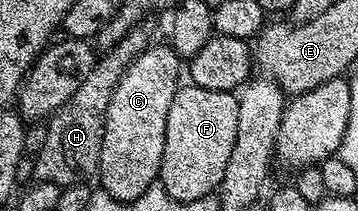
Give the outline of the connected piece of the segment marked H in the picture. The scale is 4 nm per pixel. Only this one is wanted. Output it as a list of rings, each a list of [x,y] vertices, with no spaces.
[[[143,24],[132,28],[120,44],[101,51],[100,57],[95,61],[92,72],[68,96],[68,100],[54,114],[51,114],[45,123],[46,135],[44,148],[33,155],[35,160],[34,178],[39,182],[51,182],[57,186],[76,186],[89,183],[97,175],[100,148],[104,140],[104,120],[108,112],[108,100],[112,100],[112,92],[116,92],[116,84],[120,76],[132,64],[132,60],[146,47],[151,45],[154,30],[150,24]]]

